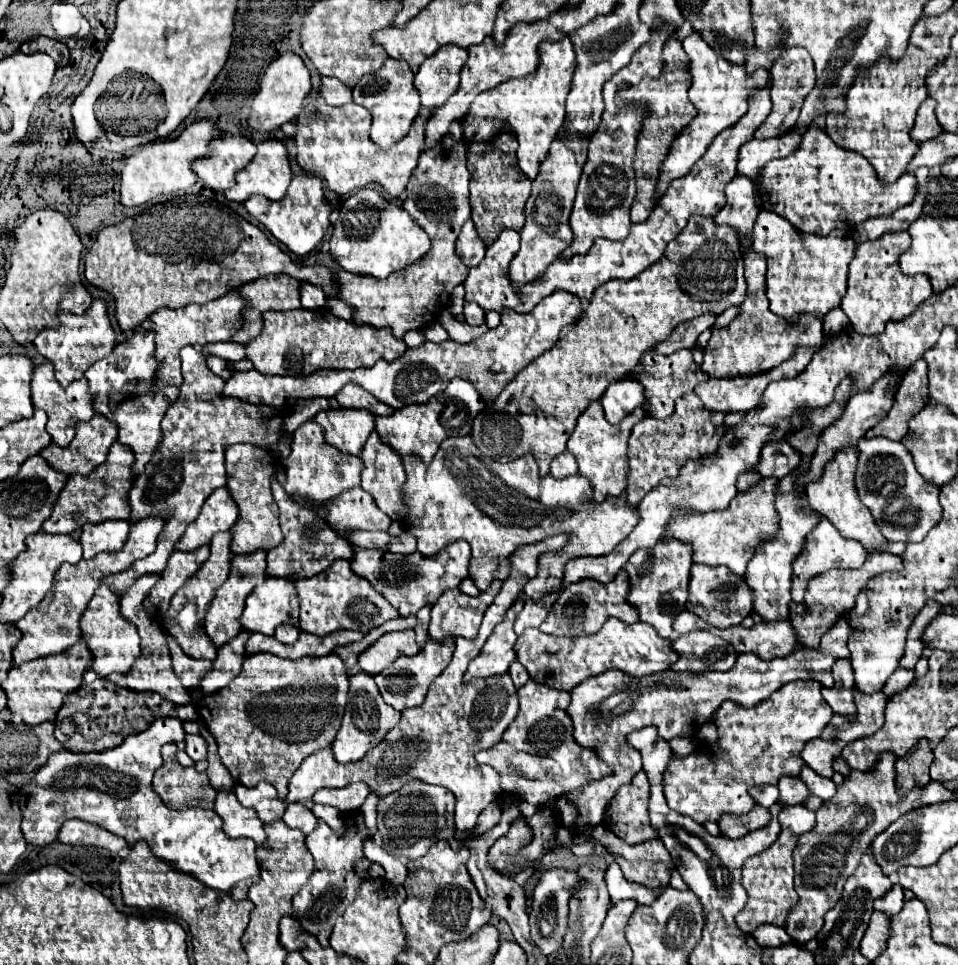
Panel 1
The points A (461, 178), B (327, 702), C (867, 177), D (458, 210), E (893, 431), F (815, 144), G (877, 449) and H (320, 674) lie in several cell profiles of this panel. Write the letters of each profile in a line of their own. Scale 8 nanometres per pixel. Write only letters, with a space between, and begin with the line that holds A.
A D
B H
C F
E
G

